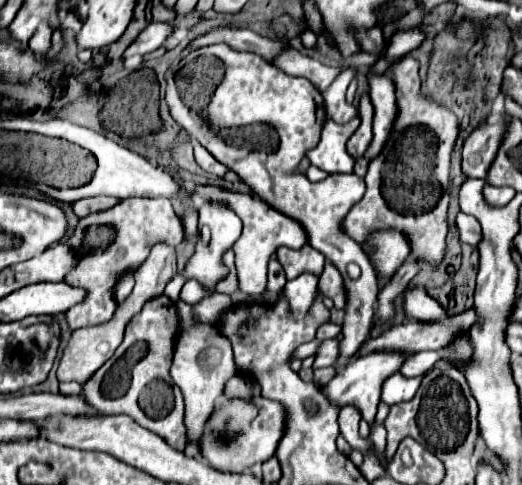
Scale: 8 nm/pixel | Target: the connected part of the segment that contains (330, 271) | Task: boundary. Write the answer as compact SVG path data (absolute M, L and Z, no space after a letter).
M326 266L324 268L324 272L320 276L320 282L318 282L318 290L322 292L322 296L332 298L334 308L344 310L344 306L346 306L346 294L344 294L342 276L336 270L336 266Z

